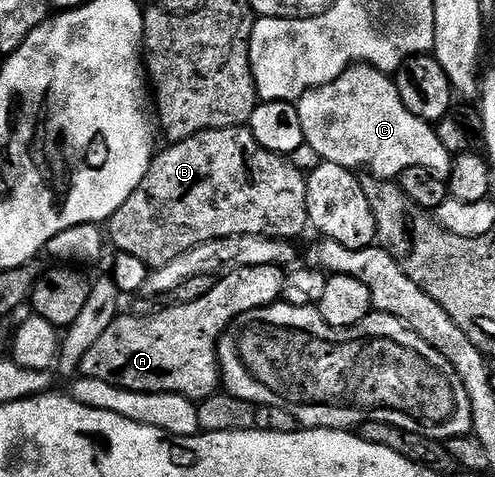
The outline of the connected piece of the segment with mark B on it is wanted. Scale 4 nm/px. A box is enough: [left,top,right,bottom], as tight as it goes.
[106,126,309,269]

